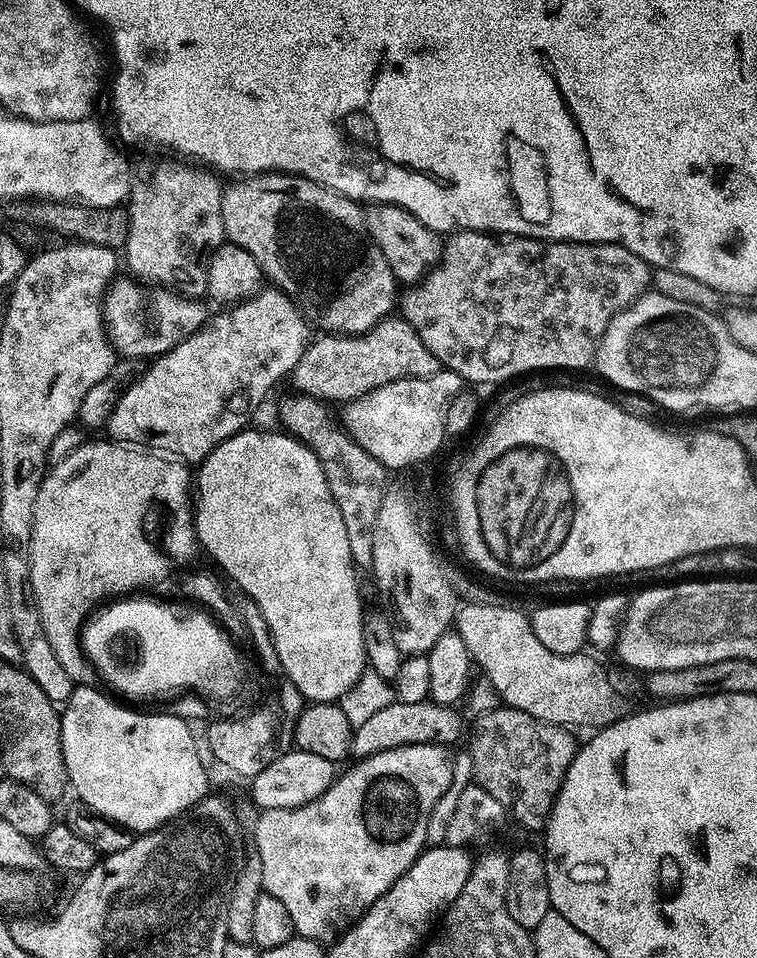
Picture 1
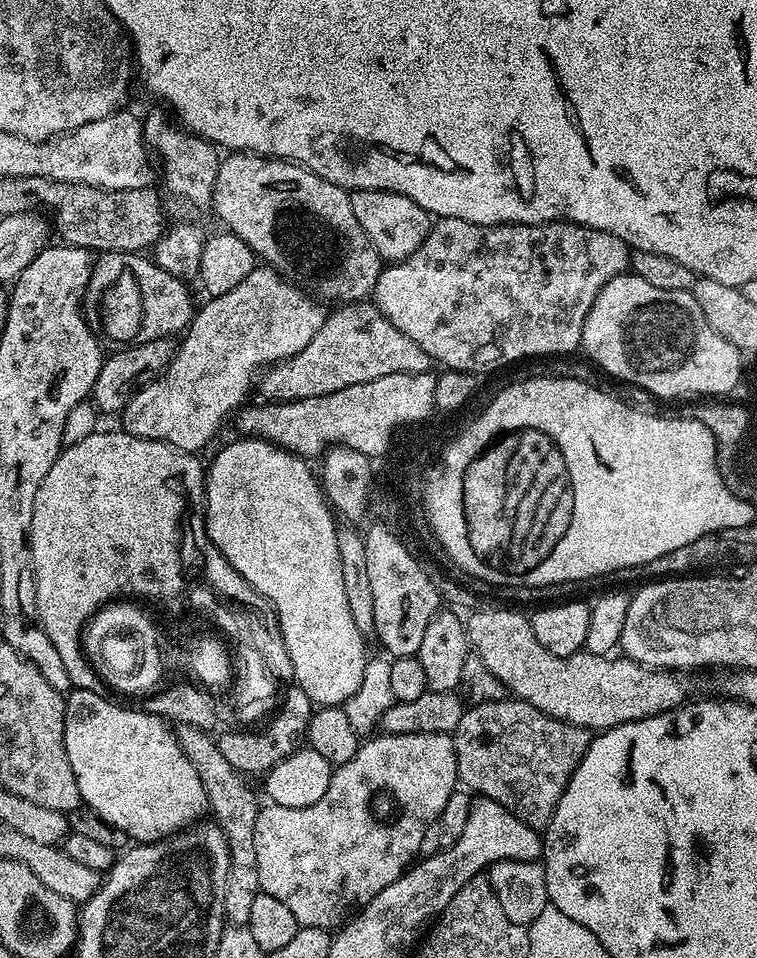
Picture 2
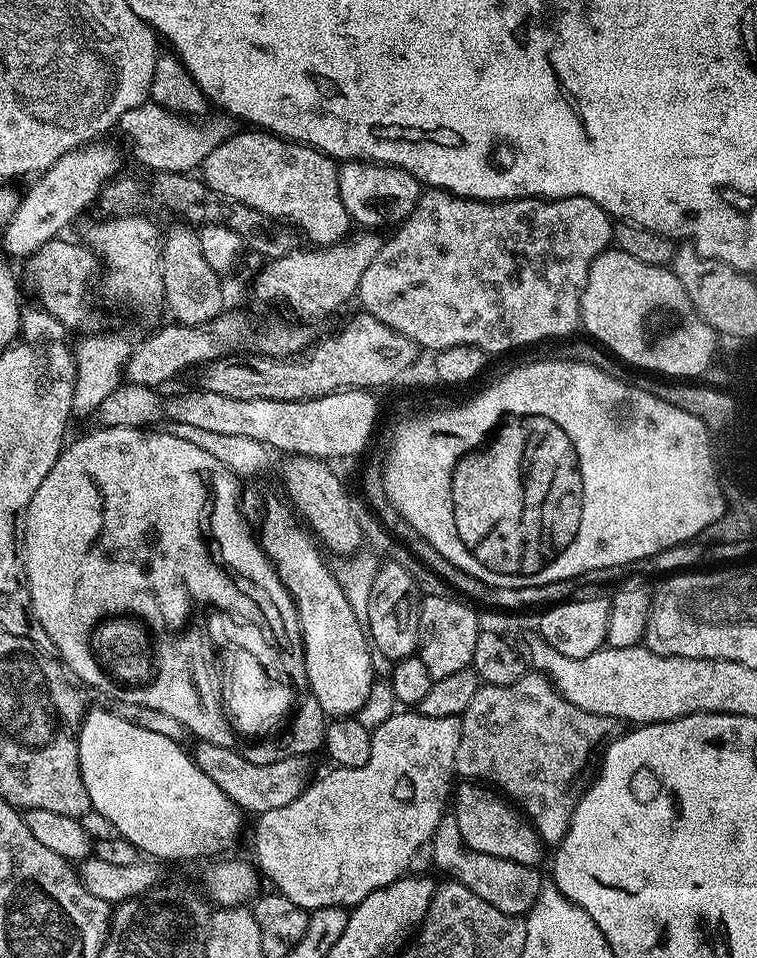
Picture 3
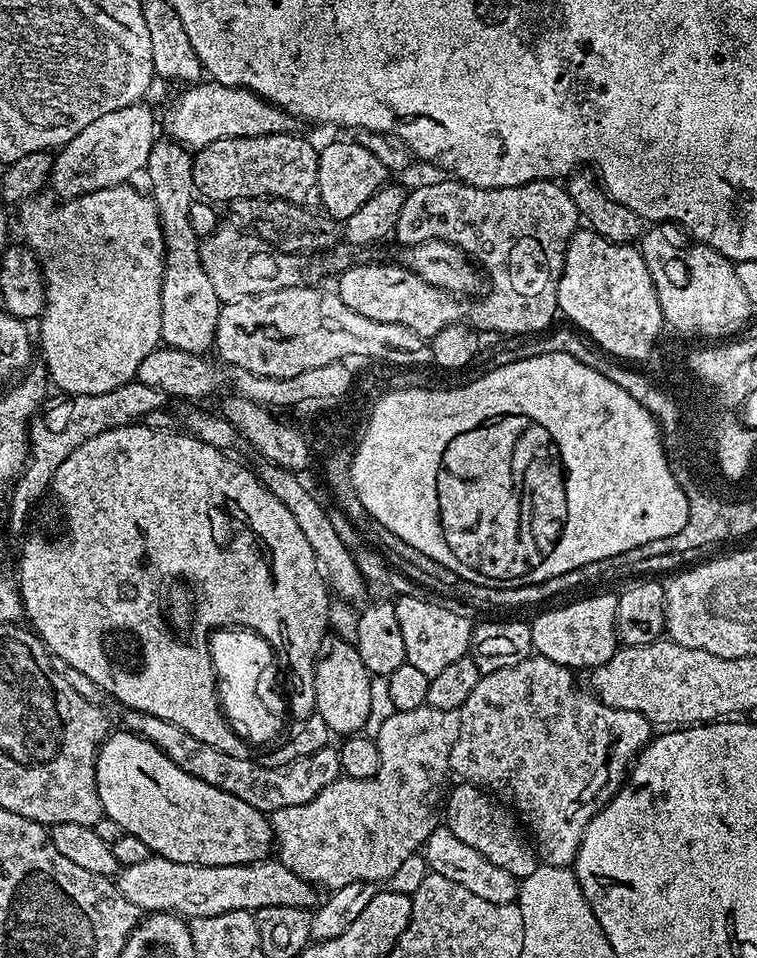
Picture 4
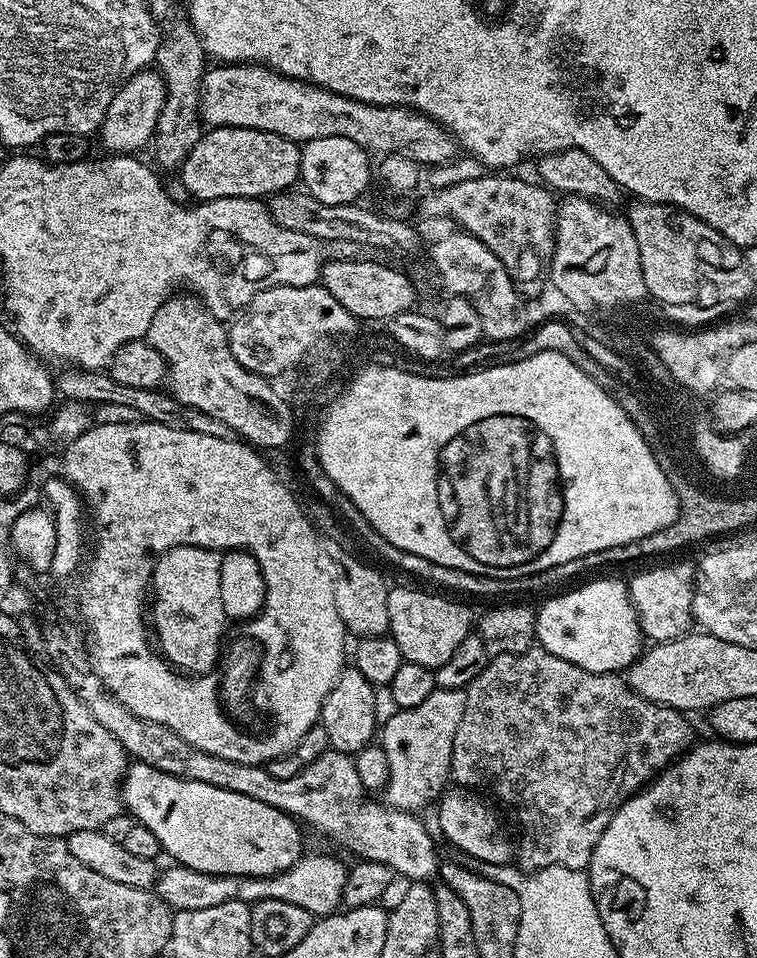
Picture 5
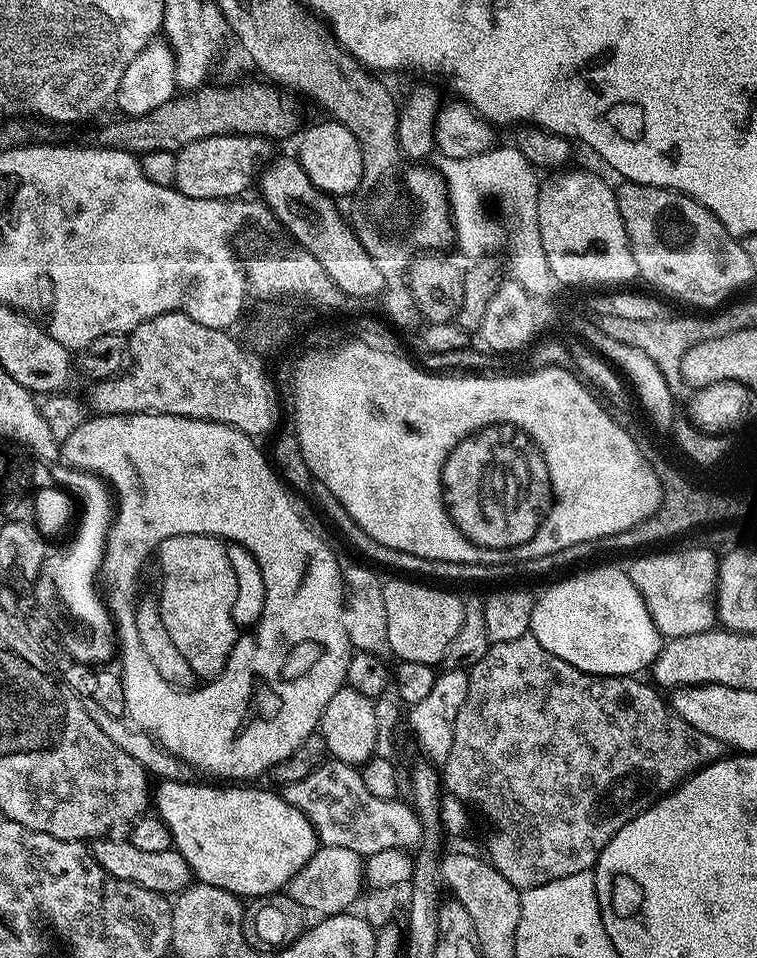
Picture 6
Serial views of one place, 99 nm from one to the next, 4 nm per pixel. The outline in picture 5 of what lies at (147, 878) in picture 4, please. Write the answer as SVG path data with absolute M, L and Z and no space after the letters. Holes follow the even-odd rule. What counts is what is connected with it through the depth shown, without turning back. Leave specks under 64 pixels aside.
M324 854L305 855L292 868L270 876L212 876L177 864L171 867L161 871L154 890L157 896L176 912L182 909L205 909L226 901L238 900L253 904L276 898L301 907L313 917L323 918L335 913L341 907L348 877L346 864L343 865L338 859Z

